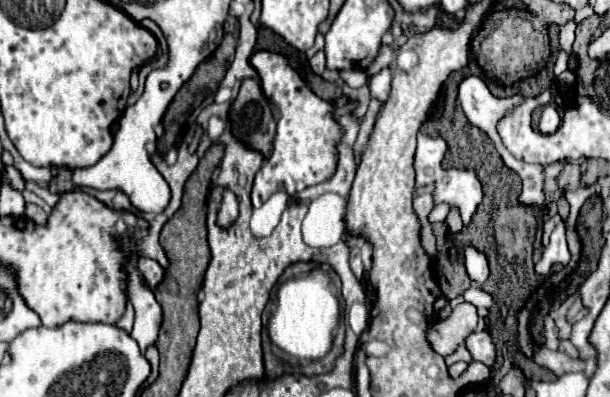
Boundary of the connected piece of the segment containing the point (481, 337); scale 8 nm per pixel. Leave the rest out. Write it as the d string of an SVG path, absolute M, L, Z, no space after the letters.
M474 332L472 336L466 338L466 346L468 346L474 360L478 360L478 362L482 362L486 366L494 364L496 348L494 348L494 342L492 342L488 332Z

